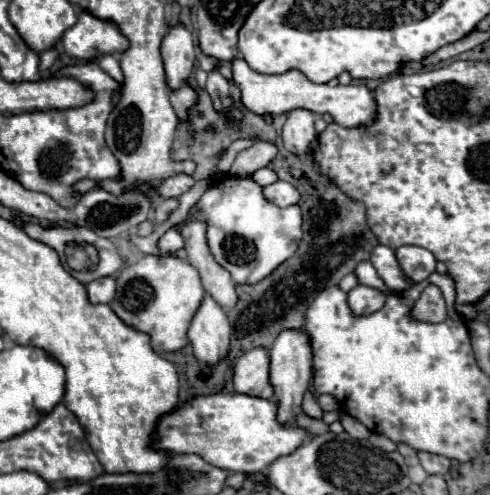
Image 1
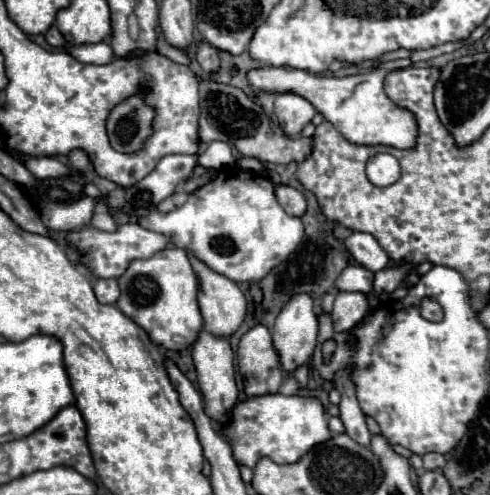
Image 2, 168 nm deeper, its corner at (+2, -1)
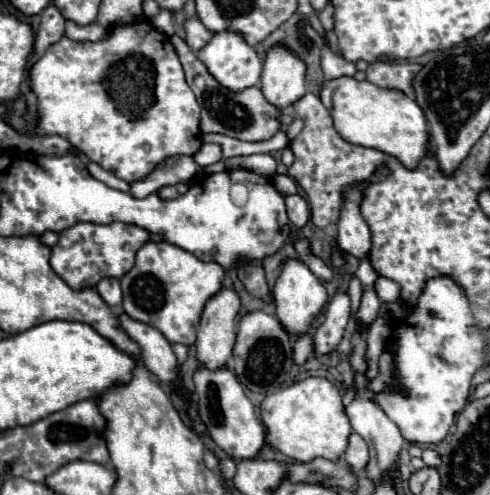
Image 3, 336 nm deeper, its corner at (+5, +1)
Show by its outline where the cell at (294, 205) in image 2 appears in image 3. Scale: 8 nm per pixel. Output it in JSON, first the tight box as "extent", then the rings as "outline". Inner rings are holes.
{"extent":[285,195,309,227],"outline":[[[289,195],[285,197],[287,203],[287,217],[293,227],[303,227],[309,221],[309,207],[301,195]]]}

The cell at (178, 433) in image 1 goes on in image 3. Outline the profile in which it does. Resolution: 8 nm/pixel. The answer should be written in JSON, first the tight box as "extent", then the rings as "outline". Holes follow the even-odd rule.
{"extent":[261,377,351,463],"outline":[[[309,377],[285,387],[279,393],[267,395],[261,403],[263,423],[267,427],[267,443],[295,461],[307,463],[315,457],[337,461],[345,455],[351,435],[351,423],[345,415],[343,395],[335,383],[325,377]]]}

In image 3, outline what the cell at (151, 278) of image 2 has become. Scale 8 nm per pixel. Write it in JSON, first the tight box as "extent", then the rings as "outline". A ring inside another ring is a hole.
{"extent":[121,241,225,345],"outline":[[[147,241],[137,251],[135,267],[121,279],[123,311],[129,317],[159,329],[171,343],[193,345],[201,311],[205,303],[221,291],[223,275],[225,269],[219,263],[205,263],[167,241]]]}

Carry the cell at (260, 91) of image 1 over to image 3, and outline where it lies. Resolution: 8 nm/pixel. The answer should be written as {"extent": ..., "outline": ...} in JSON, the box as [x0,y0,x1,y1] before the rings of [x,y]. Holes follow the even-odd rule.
{"extent":[319,77,427,169],"outline":[[[337,77],[323,85],[319,97],[329,109],[337,133],[345,141],[387,153],[407,169],[415,169],[427,155],[427,119],[421,107],[403,91],[381,89],[369,81],[355,81],[353,77]]]}

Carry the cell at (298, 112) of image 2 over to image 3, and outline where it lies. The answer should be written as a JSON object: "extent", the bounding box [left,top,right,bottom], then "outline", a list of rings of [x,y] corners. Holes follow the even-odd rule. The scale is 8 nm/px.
{"extent":[261,45,307,109],"outline":[[[273,45],[263,61],[261,91],[277,109],[291,107],[307,93],[305,87],[307,65],[287,47]]]}

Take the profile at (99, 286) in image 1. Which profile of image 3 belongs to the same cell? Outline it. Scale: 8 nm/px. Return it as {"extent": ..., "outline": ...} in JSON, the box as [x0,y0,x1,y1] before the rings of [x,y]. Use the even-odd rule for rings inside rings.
{"extent":[97,279,123,307],"outline":[[[103,279],[99,285],[97,285],[97,293],[103,297],[103,301],[111,307],[117,307],[121,305],[123,301],[123,295],[121,295],[121,285],[119,285],[119,279]]]}

